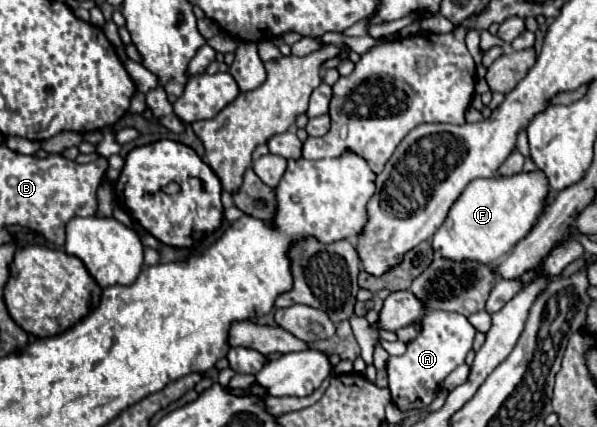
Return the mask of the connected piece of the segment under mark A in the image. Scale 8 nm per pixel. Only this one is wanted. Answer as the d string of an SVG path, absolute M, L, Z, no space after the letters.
M427 311L421 317L421 333L417 339L407 343L405 355L389 357L387 361L393 403L403 411L427 407L435 399L441 381L465 361L465 355L471 351L473 337L475 329L467 317L449 311Z

